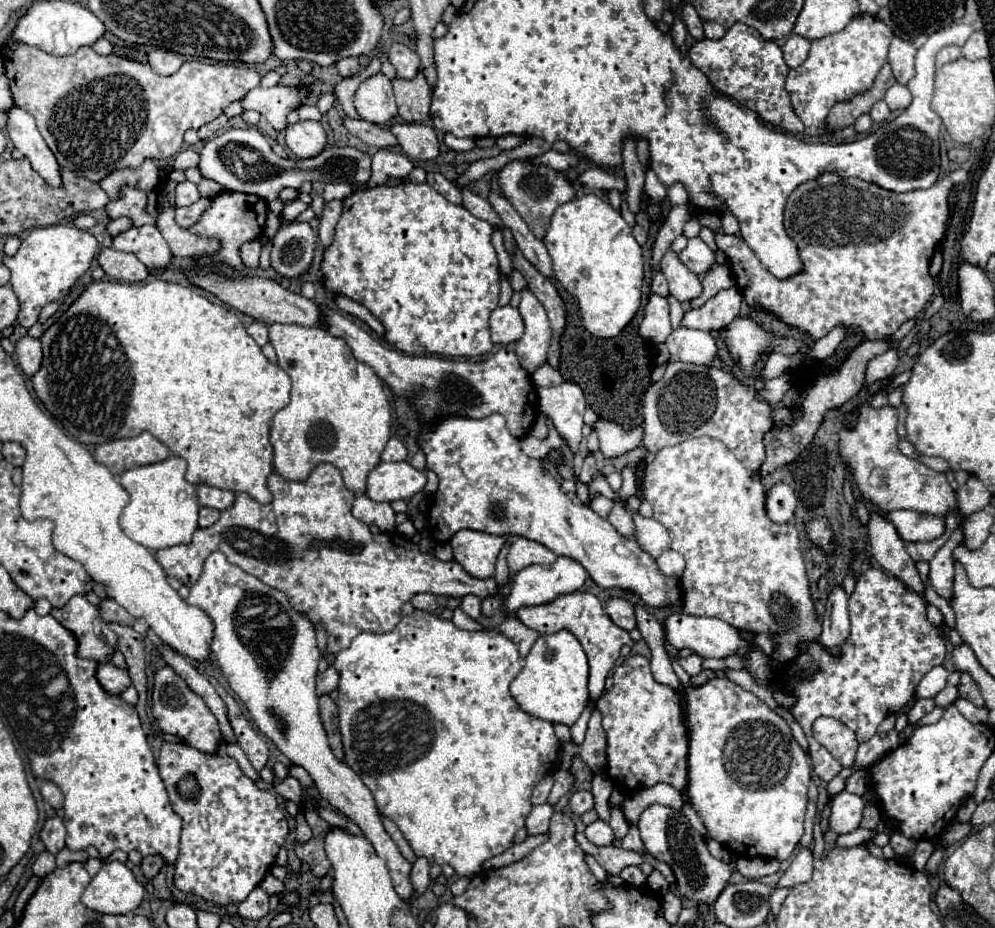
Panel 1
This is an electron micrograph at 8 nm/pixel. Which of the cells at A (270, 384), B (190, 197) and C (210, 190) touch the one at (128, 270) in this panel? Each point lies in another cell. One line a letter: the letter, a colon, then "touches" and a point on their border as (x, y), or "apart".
A: touches (128, 281)
B: apart
C: apart

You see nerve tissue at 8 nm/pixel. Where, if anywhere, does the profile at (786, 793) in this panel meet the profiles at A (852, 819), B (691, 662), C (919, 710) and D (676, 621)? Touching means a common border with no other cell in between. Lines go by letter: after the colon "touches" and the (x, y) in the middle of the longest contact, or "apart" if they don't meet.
A: apart
B: touches (683, 668)
C: apart
D: touches (811, 762)

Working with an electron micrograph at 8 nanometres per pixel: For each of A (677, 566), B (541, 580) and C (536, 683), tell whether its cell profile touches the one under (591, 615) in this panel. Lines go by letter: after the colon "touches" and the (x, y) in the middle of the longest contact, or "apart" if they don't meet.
A: apart
B: touches (549, 602)
C: touches (583, 651)

